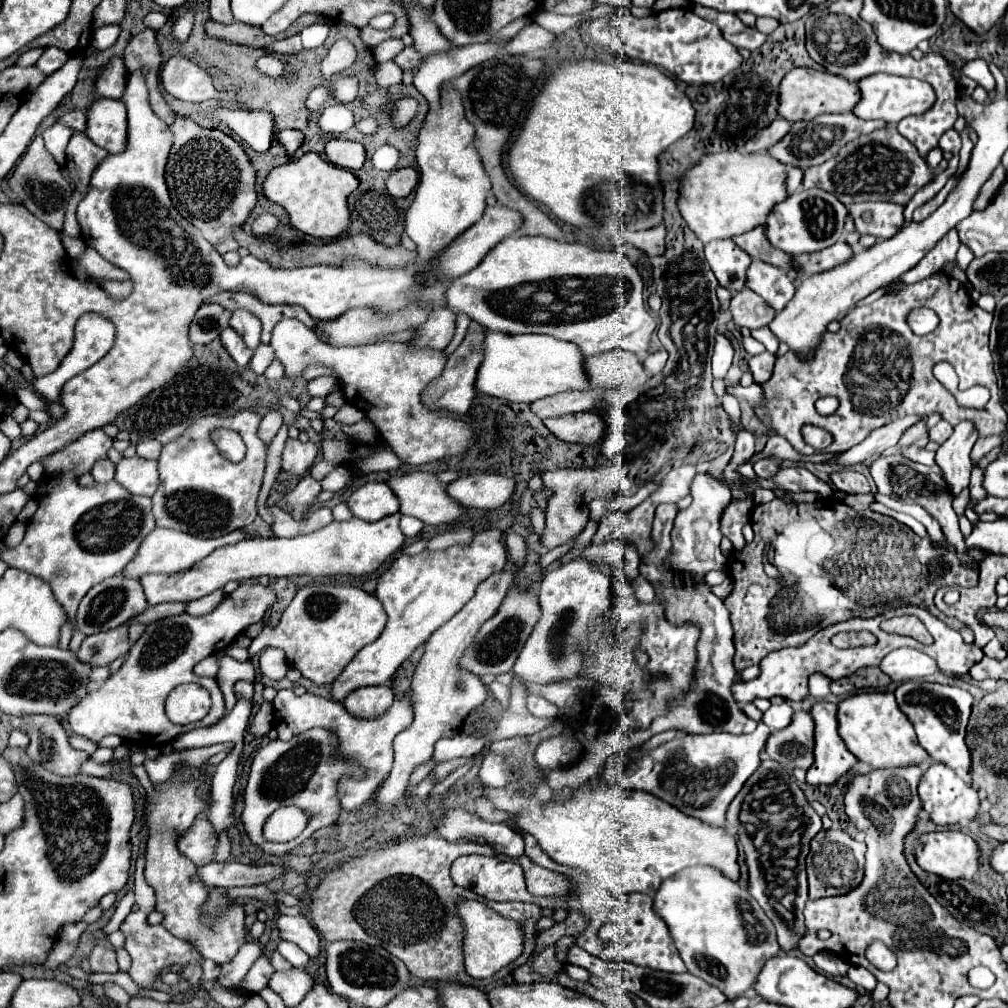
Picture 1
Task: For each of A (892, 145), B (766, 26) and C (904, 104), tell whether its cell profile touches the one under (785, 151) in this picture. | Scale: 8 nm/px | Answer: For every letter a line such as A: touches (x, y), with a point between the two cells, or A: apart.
A: touches (844, 145)
B: apart
C: touches (867, 119)

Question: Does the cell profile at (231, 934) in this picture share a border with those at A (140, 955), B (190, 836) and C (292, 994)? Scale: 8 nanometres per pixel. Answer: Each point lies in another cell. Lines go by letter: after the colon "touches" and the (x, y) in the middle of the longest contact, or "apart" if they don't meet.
A: touches (145, 853)
B: touches (182, 833)
C: apart

